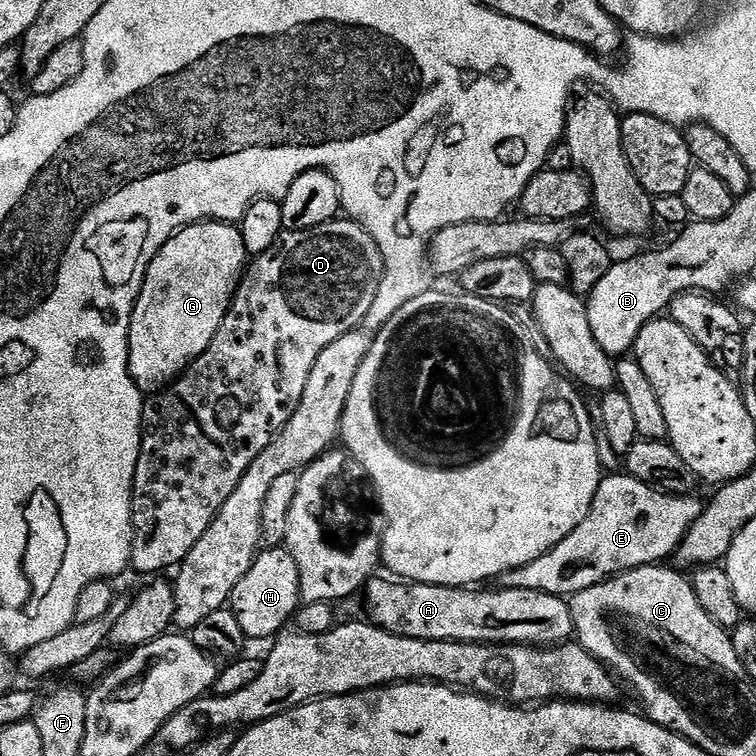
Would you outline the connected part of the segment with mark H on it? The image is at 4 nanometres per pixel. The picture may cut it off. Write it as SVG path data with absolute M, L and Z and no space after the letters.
M287 547L268 548L261 551L252 561L250 570L234 586L230 607L238 618L238 626L242 626L245 637L249 641L264 640L275 637L285 631L284 623L295 617L300 607L300 579L298 578L298 562L288 553Z

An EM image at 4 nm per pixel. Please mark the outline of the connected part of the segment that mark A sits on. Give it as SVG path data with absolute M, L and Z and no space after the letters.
M373 578L364 585L362 589L362 599L364 602L364 607L366 609L366 616L371 623L375 624L377 628L384 629L385 632L394 634L395 636L405 636L406 638L414 638L415 640L457 640L458 642L470 642L471 644L530 644L533 646L555 646L557 644L562 644L571 641L574 636L574 629L572 627L572 610L569 601L563 596L555 596L554 594L546 594L545 592L539 592L538 590L514 590L513 588L501 588L497 587L496 592L480 592L484 590L477 590L472 586L465 586L463 588L443 588L437 584L413 584L411 582L401 582L396 578L387 578L388 580L379 580L379 578Z

